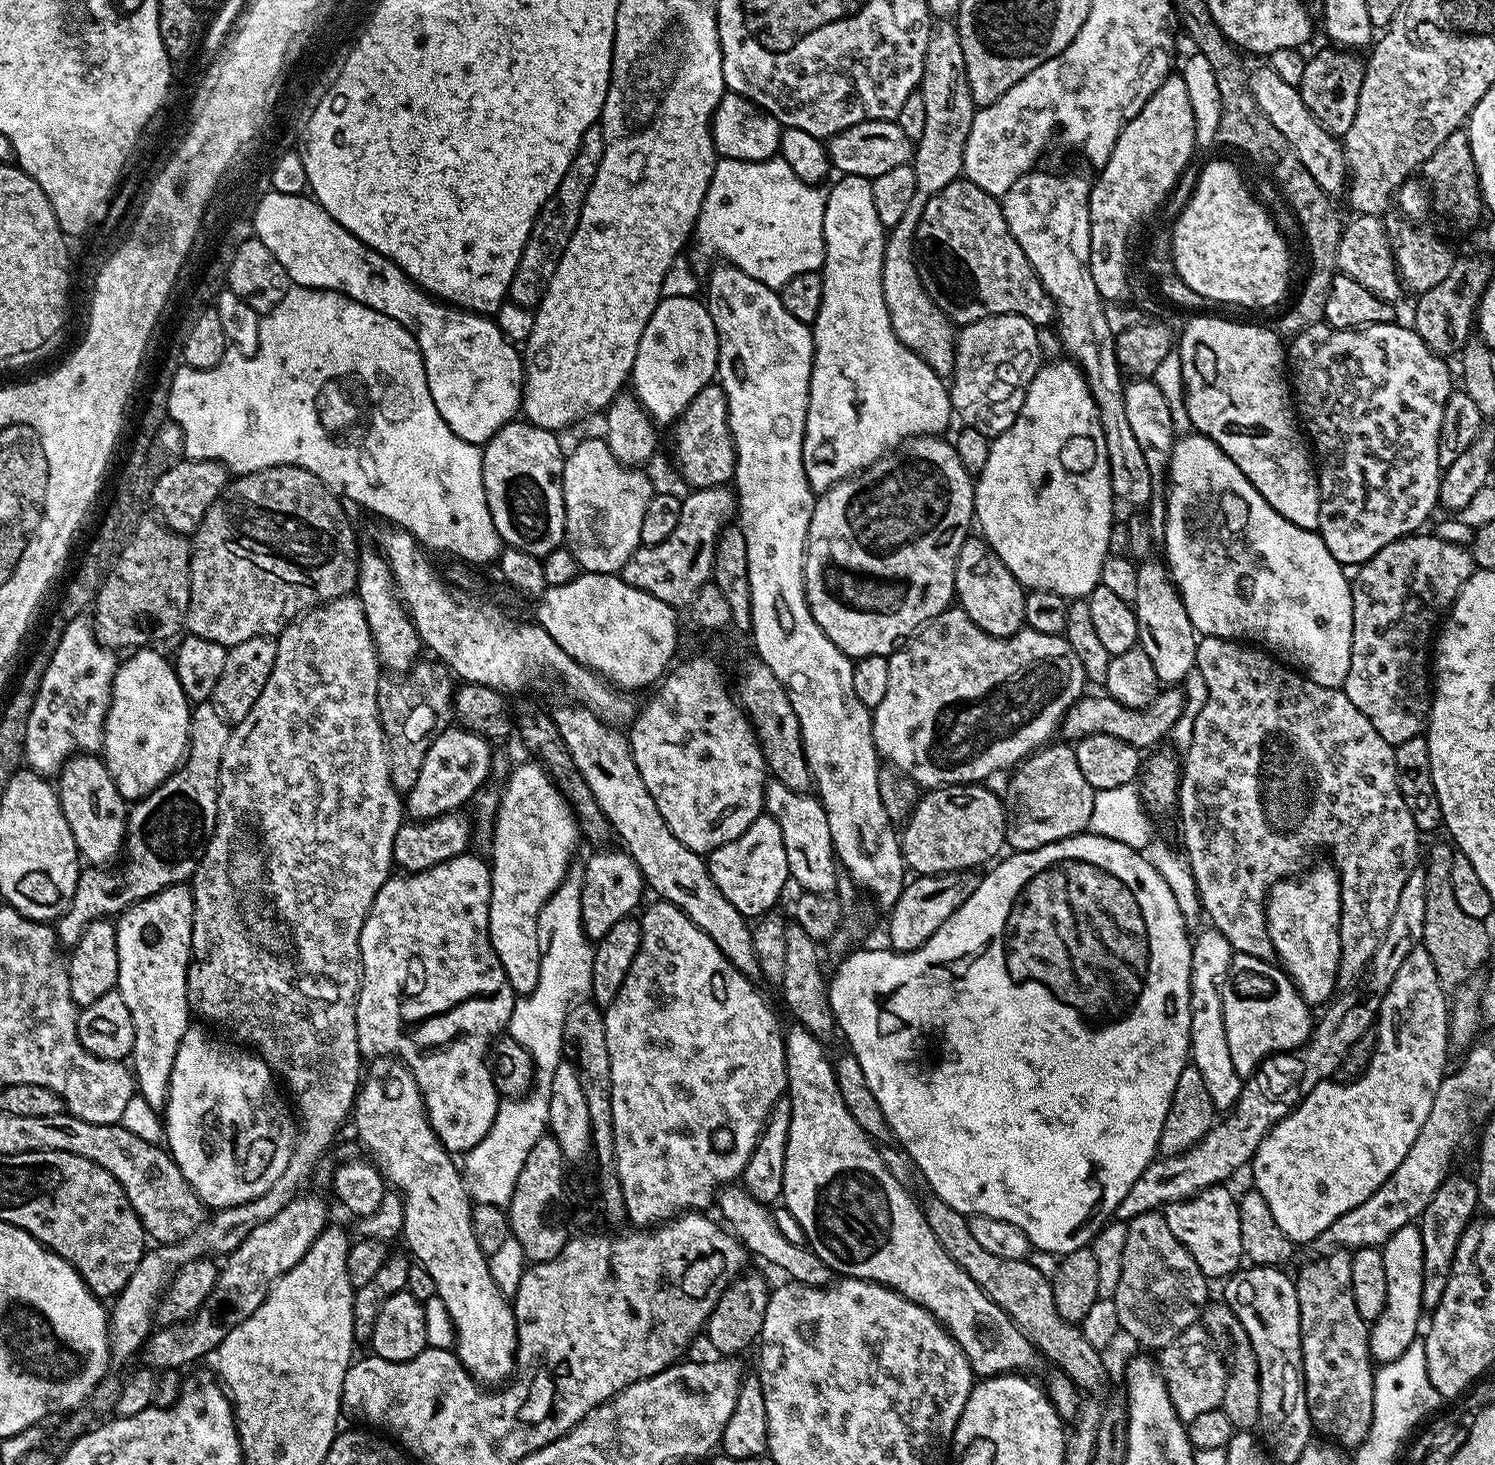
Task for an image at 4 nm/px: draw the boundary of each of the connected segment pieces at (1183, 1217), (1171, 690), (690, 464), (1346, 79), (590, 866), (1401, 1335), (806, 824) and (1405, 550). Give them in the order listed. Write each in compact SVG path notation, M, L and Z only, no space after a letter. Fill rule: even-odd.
M1228 1186L1207 1188L1188 1200L1164 1205L1162 1211L1166 1226L1170 1226L1174 1238L1178 1238L1178 1242L1190 1250L1204 1276L1227 1278L1241 1267L1245 1255L1242 1250L1242 1234L1238 1230L1238 1200L1235 1195L1232 1197Z
M1180 686L1165 687L1157 692L1156 697L1144 708L1131 708L1107 694L1101 694L1101 696L1085 694L1064 715L1062 732L1065 732L1069 736L1065 737L1072 742L1081 740L1083 736L1089 736L1090 734L1110 734L1112 738L1122 738L1122 742L1126 742L1135 748L1152 750L1159 745L1156 743L1163 736L1165 739L1171 733L1175 722L1182 715L1184 706L1186 706L1186 697L1183 687Z
M719 383L707 384L686 406L686 410L674 422L672 432L672 444L676 447L676 464L680 467L680 476L689 485L689 489L719 488L727 485L736 475L736 447L730 434L730 422L728 421L728 403L726 394L720 388Z
M1327 46L1316 52L1304 64L1300 72L1298 87L1302 102L1306 102L1306 110L1314 114L1314 118L1330 135L1343 138L1346 130L1354 123L1354 114L1358 110L1358 94L1362 94L1362 78L1365 61L1359 55L1336 46Z
M596 850L592 857L584 864L584 872L580 876L580 889L582 890L582 926L584 933L588 935L589 941L595 942L603 938L610 931L610 926L614 926L614 922L629 919L633 915L632 912L636 908L636 903L643 898L646 893L646 885L644 876L638 870L638 866L634 862L634 858L628 855L627 851L620 852L604 852L608 850Z
M1415 1223L1402 1226L1402 1230L1390 1234L1390 1238L1382 1246L1382 1251L1386 1262L1386 1306L1371 1325L1368 1334L1370 1354L1377 1365L1389 1364L1391 1360L1398 1358L1398 1354L1402 1354L1402 1350L1406 1350L1410 1342L1418 1339L1422 1328L1420 1314L1423 1309L1423 1250L1419 1227Z
M769 779L764 790L764 812L782 826L782 846L786 846L788 875L797 884L797 889L818 894L832 894L836 891L838 861L834 842L830 838L830 822L826 810L815 795L795 792L782 782Z
M1413 534L1390 542L1360 565L1352 585L1352 645L1350 670L1346 674L1344 693L1370 718L1370 723L1386 742L1397 746L1421 735L1428 726L1428 712L1434 695L1430 683L1430 649L1438 625L1449 615L1452 603L1477 566L1465 545L1443 541L1436 535Z

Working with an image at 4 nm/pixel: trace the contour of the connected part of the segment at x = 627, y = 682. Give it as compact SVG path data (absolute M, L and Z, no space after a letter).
M582 572L576 576L574 582L546 588L535 604L535 623L554 638L559 648L621 691L635 692L634 690L652 682L657 683L673 663L672 658L678 644L677 609L659 601L653 595L646 594L645 591L630 586L615 573L604 575Z

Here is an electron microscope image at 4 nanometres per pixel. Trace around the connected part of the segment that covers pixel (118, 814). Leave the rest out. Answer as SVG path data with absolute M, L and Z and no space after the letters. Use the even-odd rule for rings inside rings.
M77 754L69 756L64 761L64 767L58 773L58 791L62 814L66 814L66 822L70 826L70 834L74 834L76 850L89 865L108 866L111 860L121 855L124 847L124 838L128 835L128 809L129 805L122 798L114 778L110 778L108 767L103 759L96 754Z

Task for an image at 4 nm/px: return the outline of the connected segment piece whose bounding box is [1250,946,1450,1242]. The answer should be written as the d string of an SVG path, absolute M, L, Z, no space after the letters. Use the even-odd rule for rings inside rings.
M1423 946L1410 950L1410 954L1406 954L1406 959L1402 961L1402 966L1398 969L1398 975L1395 976L1394 982L1390 982L1390 990L1380 1007L1376 1053L1368 1069L1351 1084L1342 1084L1332 1078L1323 1080L1321 1084L1314 1086L1314 1090L1310 1090L1308 1097L1296 1109L1288 1116L1281 1118L1278 1123L1273 1124L1272 1129L1262 1138L1258 1150L1250 1161L1252 1180L1256 1183L1253 1184L1254 1191L1262 1194L1262 1198L1266 1198L1266 1206L1270 1206L1270 1214L1274 1214L1274 1222L1278 1222L1278 1226L1282 1226L1282 1234L1286 1234L1293 1242L1300 1242L1300 1240L1311 1242L1318 1234L1322 1234L1322 1230L1326 1230L1330 1226L1330 1222L1334 1222L1342 1214L1346 1214L1346 1210L1354 1210L1354 1206L1366 1202L1366 1198L1370 1198L1370 1194L1374 1194L1374 1190L1378 1190L1378 1186L1382 1186L1382 1182L1386 1182L1386 1178L1390 1178L1390 1174L1394 1174L1394 1170L1398 1170L1398 1162L1402 1162L1402 1158L1409 1153L1410 1146L1413 1145L1423 1123L1426 1122L1439 1084L1443 1082L1448 1068L1446 1066L1448 1064L1448 1048L1450 1049L1448 1034L1450 1000L1447 995L1445 997L1444 995L1446 995L1446 989L1438 978L1438 970L1434 970L1434 962L1430 962L1428 951Z

